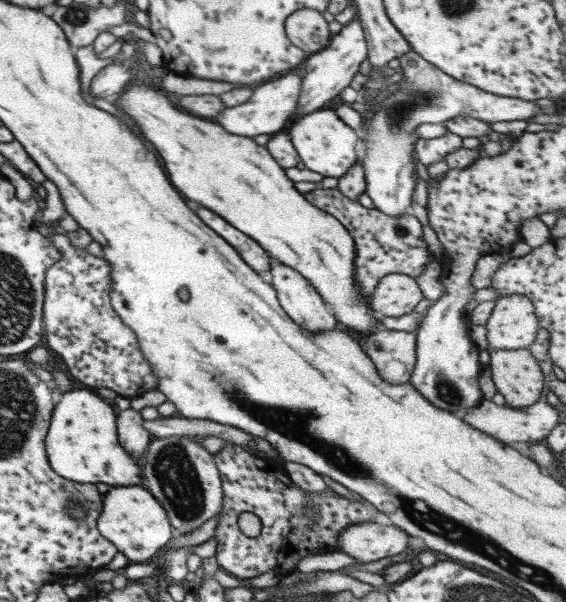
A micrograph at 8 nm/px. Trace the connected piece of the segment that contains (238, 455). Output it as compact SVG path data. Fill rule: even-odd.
M226 444L220 452L212 455L212 462L216 464L223 489L223 510L219 514L220 521L218 521L214 536L218 540L216 541L218 552L215 557L221 568L236 578L249 580L269 570L276 571L276 574L282 577L292 574L293 570L298 569L298 561L304 556L338 550L339 534L341 530L347 529L347 526L383 520L379 511L362 499L354 501L338 495L328 488L322 492L306 492L298 489L298 486L294 485L287 476L284 464L267 457L259 458L250 455L242 446ZM243 512L251 512L260 518L262 529L259 536L248 537L240 531L238 518Z

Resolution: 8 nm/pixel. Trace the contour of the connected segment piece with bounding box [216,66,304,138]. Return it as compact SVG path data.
M300 66L292 69L281 78L272 78L261 83L254 90L254 94L252 94L252 98L248 102L224 110L224 114L220 114L216 118L216 122L222 124L228 132L248 138L254 138L262 134L270 134L272 136L278 132L285 131L290 123L290 115L298 107L298 96L302 92L303 71L302 66Z

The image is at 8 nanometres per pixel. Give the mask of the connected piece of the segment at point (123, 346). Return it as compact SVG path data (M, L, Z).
M68 246L64 258L46 271L44 296L46 344L60 355L74 378L95 390L110 388L129 398L157 389L158 377L139 347L137 334L112 306L111 264L104 257Z

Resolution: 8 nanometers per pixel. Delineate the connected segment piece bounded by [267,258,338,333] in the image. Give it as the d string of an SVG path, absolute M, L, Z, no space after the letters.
M271 258L271 267L268 272L268 281L277 292L277 299L281 307L297 322L311 333L325 333L337 328L338 320L324 302L321 294L297 270L286 266L278 259Z

